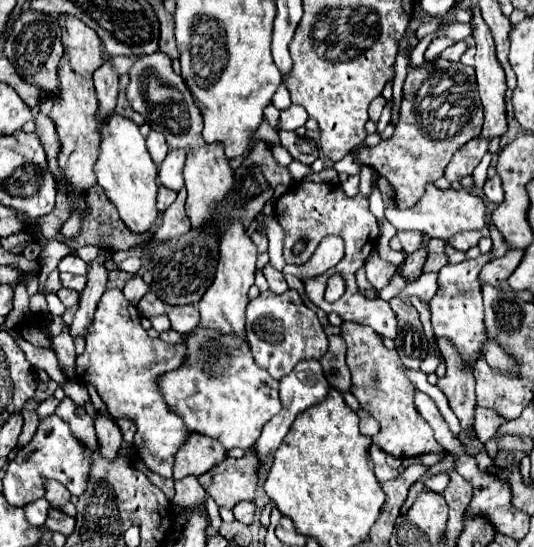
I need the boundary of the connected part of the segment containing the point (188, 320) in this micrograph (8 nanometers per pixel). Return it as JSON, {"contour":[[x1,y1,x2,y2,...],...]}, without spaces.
{"contour":[[182,305,182,307,170,307,168,309,168,319,172,323,172,329,186,335,194,331,200,323,200,313,194,305]]}

